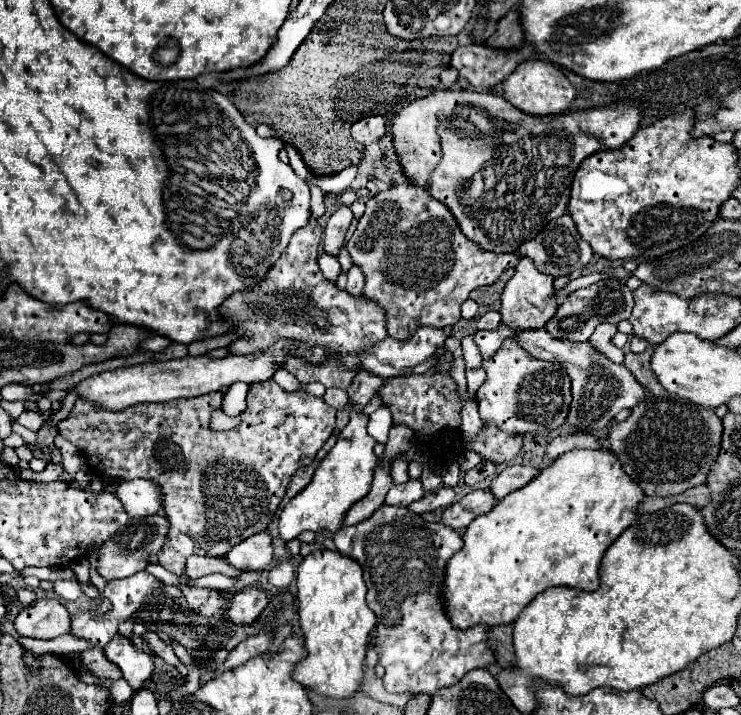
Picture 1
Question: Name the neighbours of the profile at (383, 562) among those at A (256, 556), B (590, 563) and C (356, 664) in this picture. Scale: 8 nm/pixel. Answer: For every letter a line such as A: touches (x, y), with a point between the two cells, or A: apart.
A: apart
B: touches (444, 597)
C: touches (366, 588)

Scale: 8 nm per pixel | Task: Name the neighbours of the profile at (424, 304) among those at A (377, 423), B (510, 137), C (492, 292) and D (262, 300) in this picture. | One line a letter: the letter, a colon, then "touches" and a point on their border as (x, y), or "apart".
A: apart
B: touches (458, 221)
C: touches (493, 282)
D: touches (382, 308)

